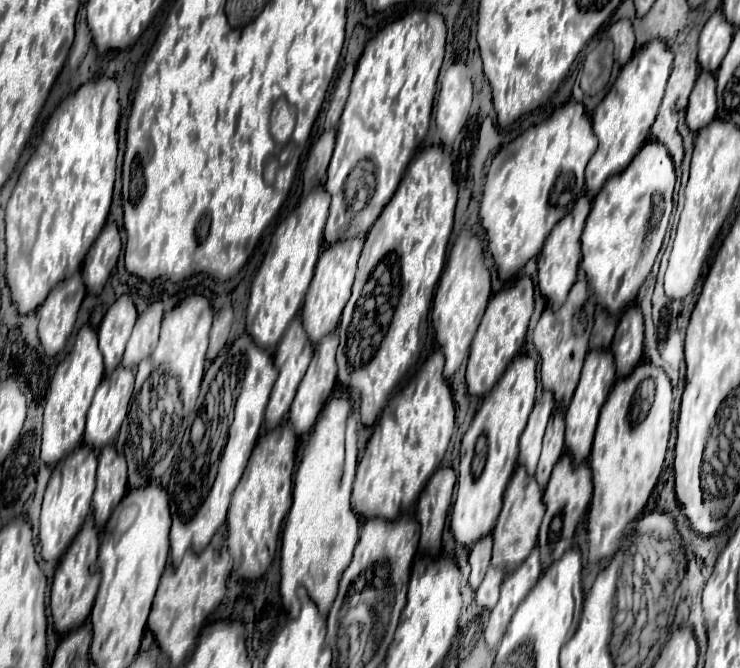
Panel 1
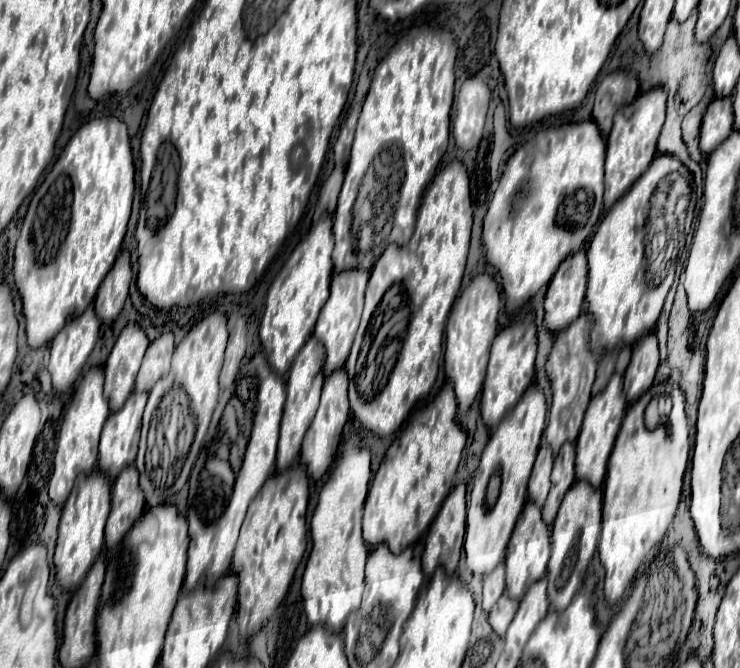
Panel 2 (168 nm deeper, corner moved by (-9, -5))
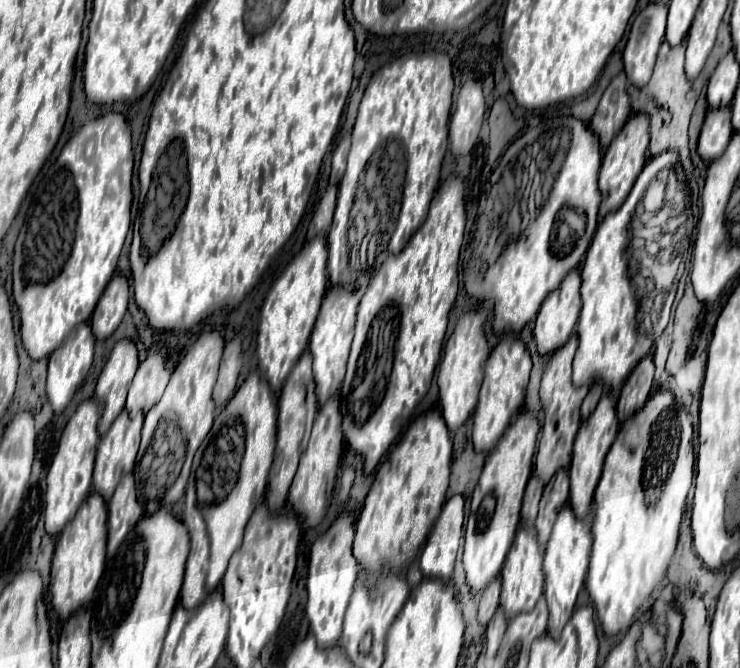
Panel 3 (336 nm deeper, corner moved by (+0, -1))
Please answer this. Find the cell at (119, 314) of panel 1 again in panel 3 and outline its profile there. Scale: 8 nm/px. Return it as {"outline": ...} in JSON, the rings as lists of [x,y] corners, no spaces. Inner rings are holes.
{"outline":[[[121,339],[113,347],[113,351],[99,375],[97,389],[95,389],[97,399],[103,403],[103,415],[99,421],[101,435],[111,427],[113,419],[125,407],[127,387],[137,371],[137,365],[139,365],[139,359],[137,359],[135,343],[131,339]]]}

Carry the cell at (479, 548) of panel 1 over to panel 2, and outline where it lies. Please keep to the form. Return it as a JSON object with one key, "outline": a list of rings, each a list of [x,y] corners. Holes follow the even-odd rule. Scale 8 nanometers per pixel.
{"outline":[[[498,565],[490,575],[484,577],[484,597],[482,597],[482,607],[486,613],[494,607],[494,603],[500,599],[504,593],[504,565]]]}

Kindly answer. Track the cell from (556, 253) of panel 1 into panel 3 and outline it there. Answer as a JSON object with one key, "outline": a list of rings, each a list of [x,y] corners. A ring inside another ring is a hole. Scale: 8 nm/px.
{"outline":[[[571,269],[561,285],[551,291],[541,303],[533,329],[541,355],[551,355],[555,347],[561,347],[571,337],[581,309],[579,289],[581,275],[577,269]]]}

